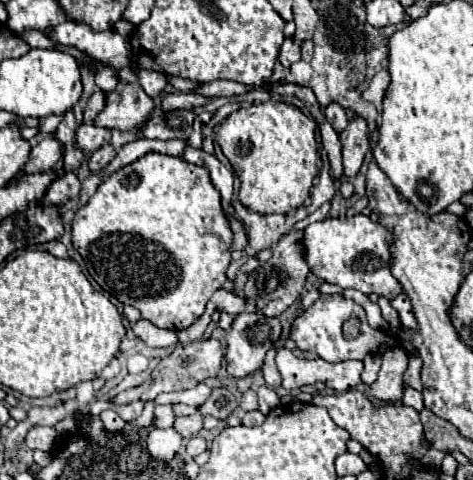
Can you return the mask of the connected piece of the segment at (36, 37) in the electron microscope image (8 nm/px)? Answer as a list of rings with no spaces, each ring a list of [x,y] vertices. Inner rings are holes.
[[[26,29],[22,33],[16,33],[20,39],[26,39],[26,43],[30,43],[30,47],[40,47],[40,49],[54,49],[52,39],[48,39],[44,33],[36,31],[36,29]]]

